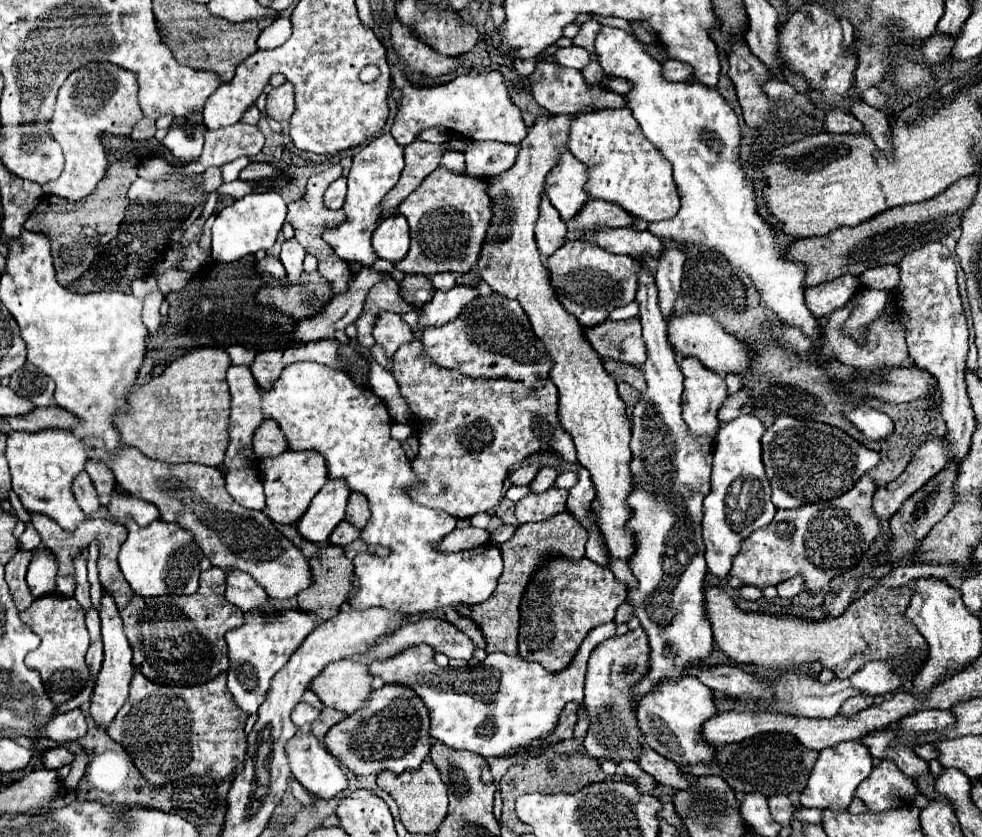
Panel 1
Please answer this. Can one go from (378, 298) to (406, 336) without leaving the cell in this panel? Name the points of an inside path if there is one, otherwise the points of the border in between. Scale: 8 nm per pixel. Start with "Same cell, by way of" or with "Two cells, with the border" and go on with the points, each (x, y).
Two cells, with the border (375, 343), (372, 334), (372, 328), (374, 327), (376, 316), (378, 316), (378, 314), (383, 311), (390, 311), (393, 313), (401, 314)

